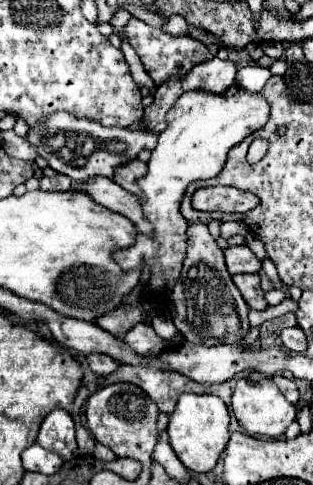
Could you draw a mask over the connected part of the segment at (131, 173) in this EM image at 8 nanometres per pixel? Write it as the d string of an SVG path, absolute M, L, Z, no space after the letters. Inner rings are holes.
M133 159L129 163L123 163L121 167L117 167L117 171L113 173L113 181L117 181L123 189L127 189L133 195L141 195L141 189L137 187L137 177L143 177L147 171L147 165L139 159Z

